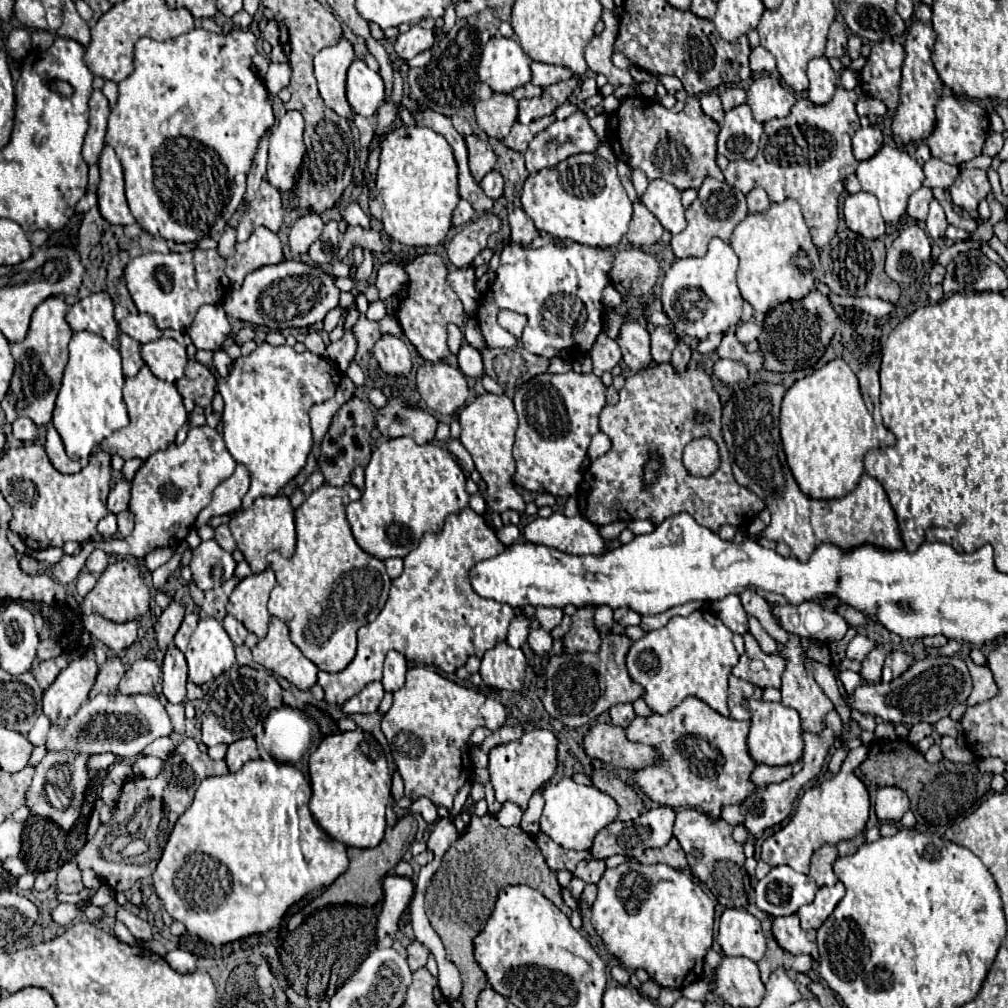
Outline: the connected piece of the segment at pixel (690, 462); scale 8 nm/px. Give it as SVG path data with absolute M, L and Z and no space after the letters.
M700 437L684 447L682 463L694 477L708 477L720 467L718 445L710 437Z

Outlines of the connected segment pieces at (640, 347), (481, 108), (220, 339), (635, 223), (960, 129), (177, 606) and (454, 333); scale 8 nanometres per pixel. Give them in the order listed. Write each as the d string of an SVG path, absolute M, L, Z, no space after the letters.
M624 319L618 335L618 345L622 351L622 361L636 373L652 363L650 357L650 335L640 321Z
M494 93L488 101L478 101L476 121L488 137L504 139L518 117L518 101L512 95Z
M202 305L188 329L188 335L196 349L218 351L230 335L230 323L224 309L220 305Z
M634 201L634 215L630 221L630 229L626 233L626 239L636 247L650 247L660 241L664 229L660 221L642 205L640 201Z
M958 95L940 97L936 105L936 117L938 117L936 129L926 139L926 145L932 151L932 157L938 157L950 165L962 165L982 153L984 141L990 131L990 123L988 123L988 113L976 101L970 101Z
M172 601L172 603L162 611L162 615L158 617L158 621L156 621L156 625L154 625L156 643L158 643L160 649L166 649L166 647L172 643L178 627L180 627L180 623L182 623L182 619L184 619L184 607L182 607L182 603Z
M448 325L448 345L450 345L450 351L452 351L454 355L458 353L460 345L462 345L462 339L464 339L462 331L460 331L456 325Z

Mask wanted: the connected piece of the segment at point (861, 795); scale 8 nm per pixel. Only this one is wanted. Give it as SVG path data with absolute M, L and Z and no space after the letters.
M866 745L850 749L838 775L834 775L832 779L824 781L818 787L804 791L790 823L784 825L778 833L764 839L764 843L762 843L762 861L764 863L768 863L770 867L774 867L778 863L780 865L788 863L792 869L796 869L800 873L808 873L810 857L816 849L820 849L824 843L836 845L838 841L854 839L858 833L864 831L864 825L868 821L868 811L870 811L870 797L868 797L864 783L854 775L854 769L866 759L866 755L868 755Z

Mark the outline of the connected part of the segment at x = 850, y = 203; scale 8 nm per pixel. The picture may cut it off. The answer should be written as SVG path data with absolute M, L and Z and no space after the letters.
M866 191L848 195L844 201L844 221L850 231L866 239L878 239L886 233L886 223L878 209L878 199Z

